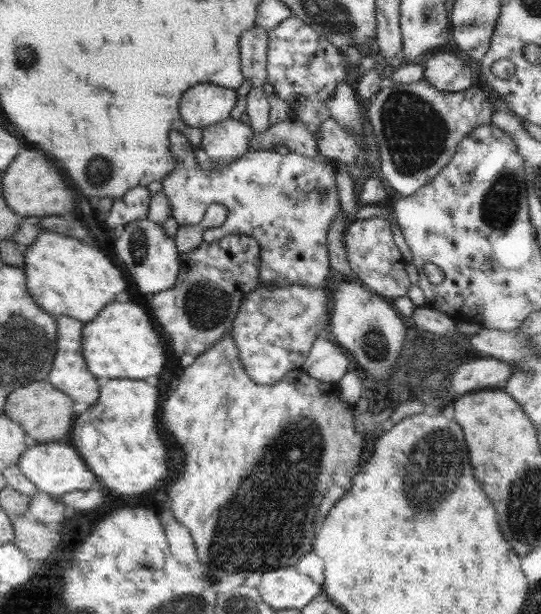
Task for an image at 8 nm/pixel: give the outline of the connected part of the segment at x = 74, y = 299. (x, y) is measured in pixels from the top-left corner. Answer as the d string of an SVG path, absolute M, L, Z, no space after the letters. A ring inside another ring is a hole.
M43 230L27 246L23 258L25 260L24 270L29 295L33 297L33 301L37 303L37 306L53 316L65 315L83 322L89 322L100 313L101 309L115 302L117 294L127 289L127 282L123 277L123 272L117 268L116 260L112 256L107 258L95 246L87 246L87 244L79 242L76 238L67 238L62 234Z

